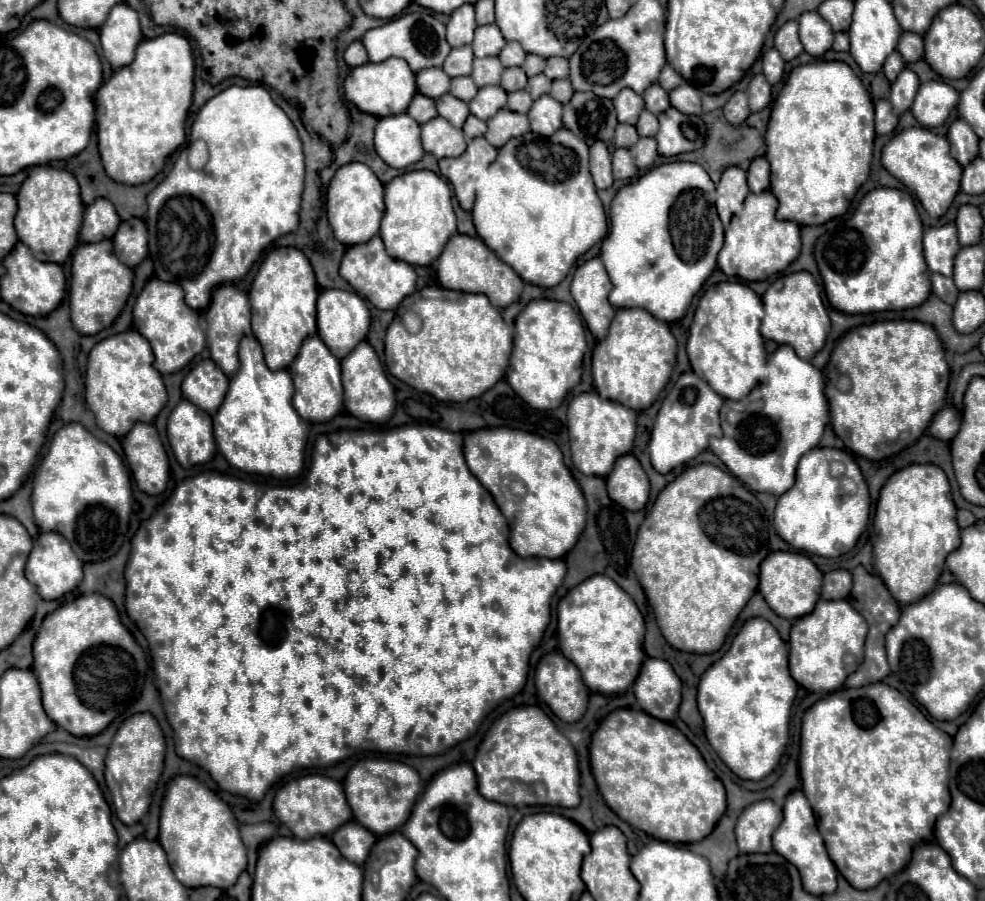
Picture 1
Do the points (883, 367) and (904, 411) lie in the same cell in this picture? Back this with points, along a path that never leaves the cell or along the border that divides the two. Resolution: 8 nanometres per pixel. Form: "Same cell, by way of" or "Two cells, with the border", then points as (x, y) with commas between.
Same cell, by way of (905, 383), (910, 405)

